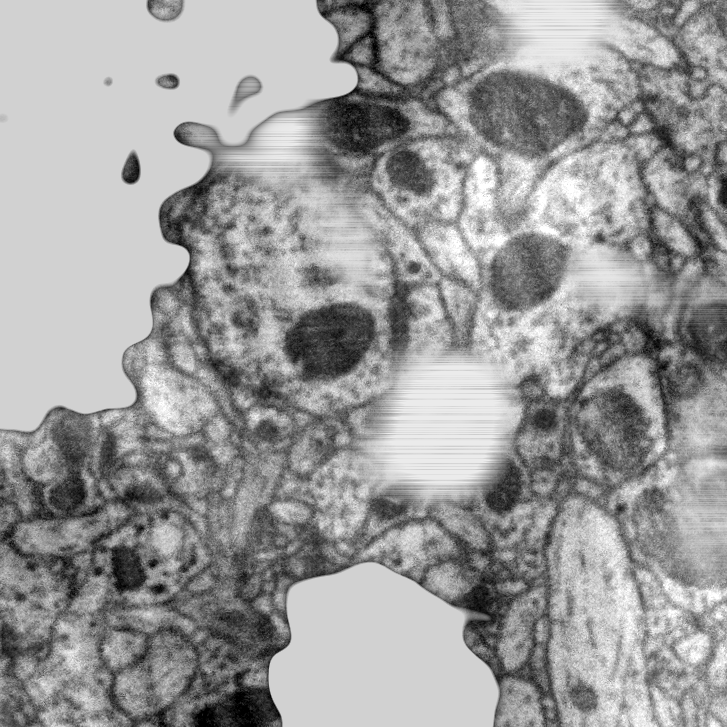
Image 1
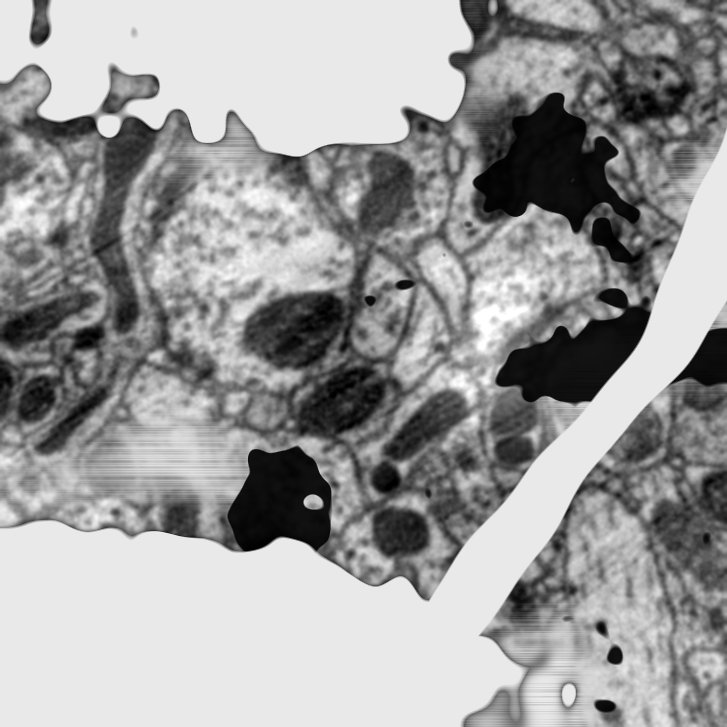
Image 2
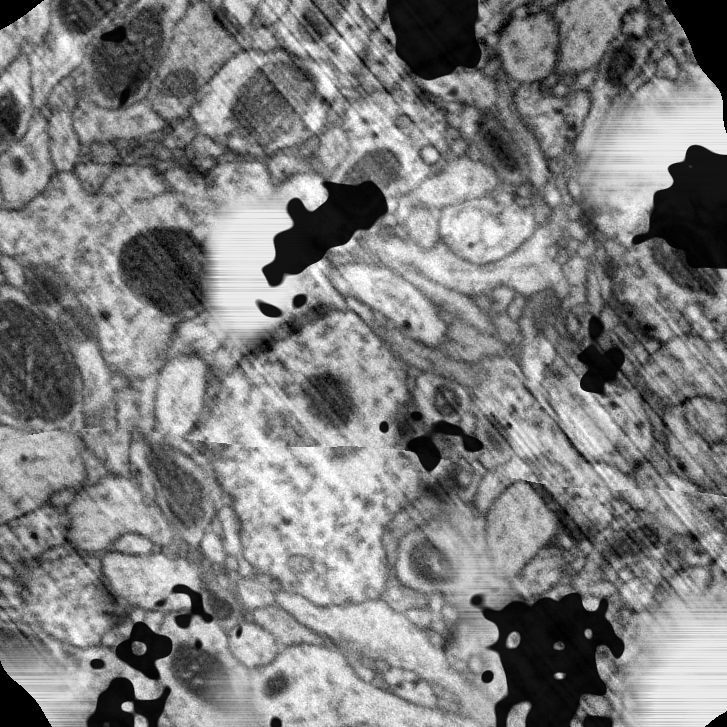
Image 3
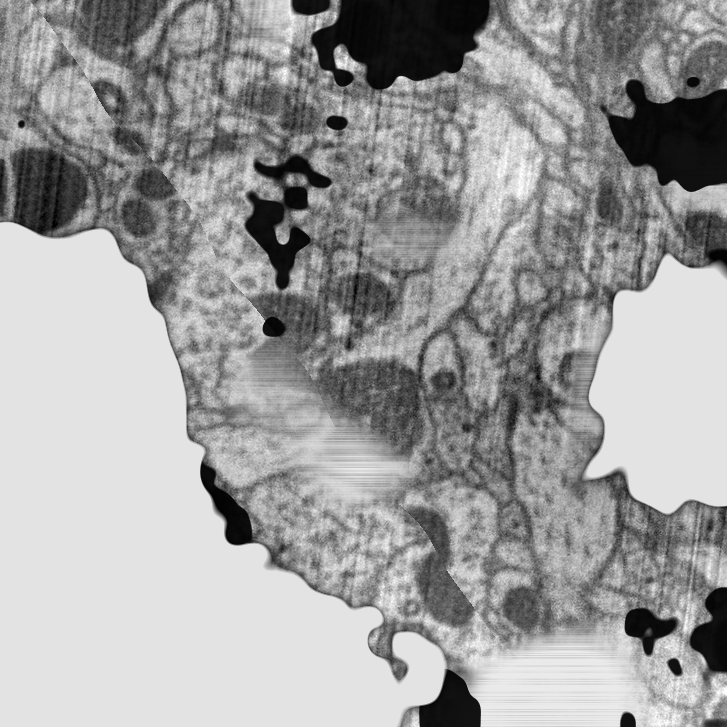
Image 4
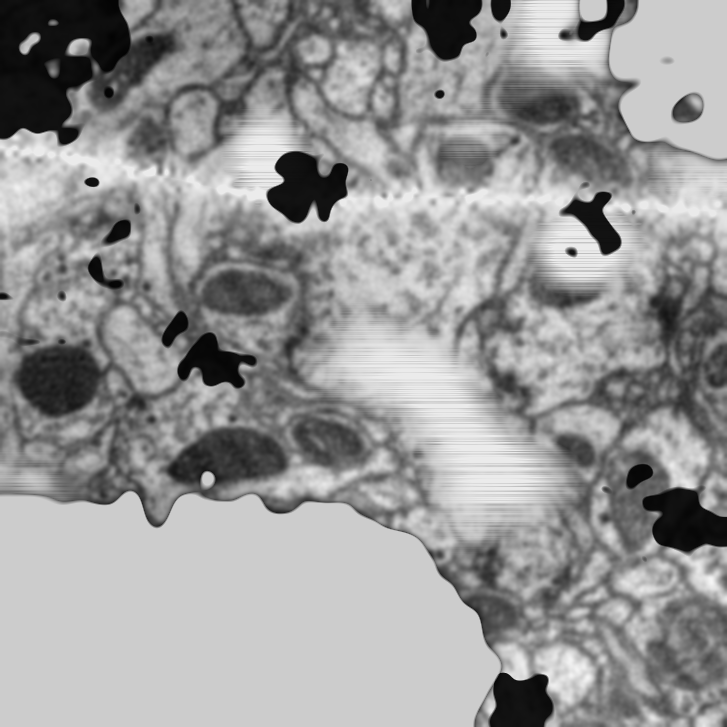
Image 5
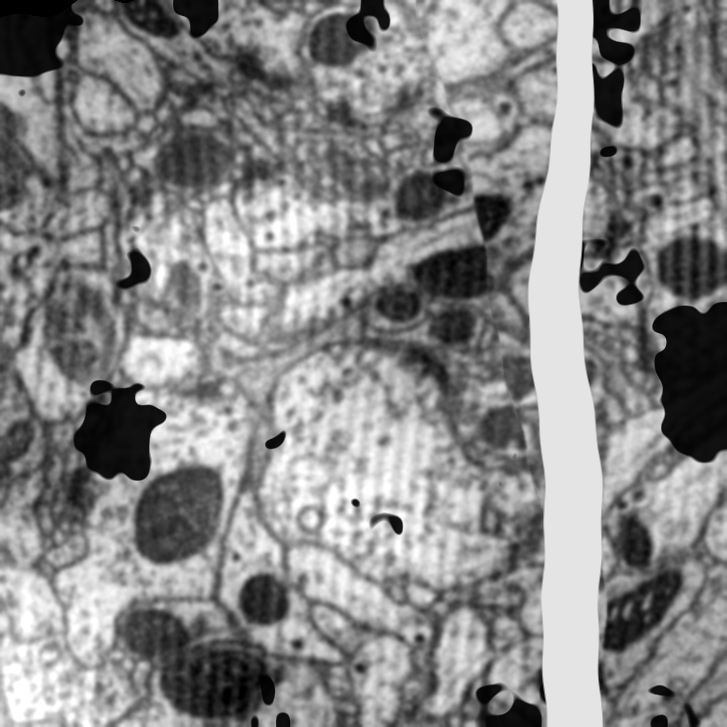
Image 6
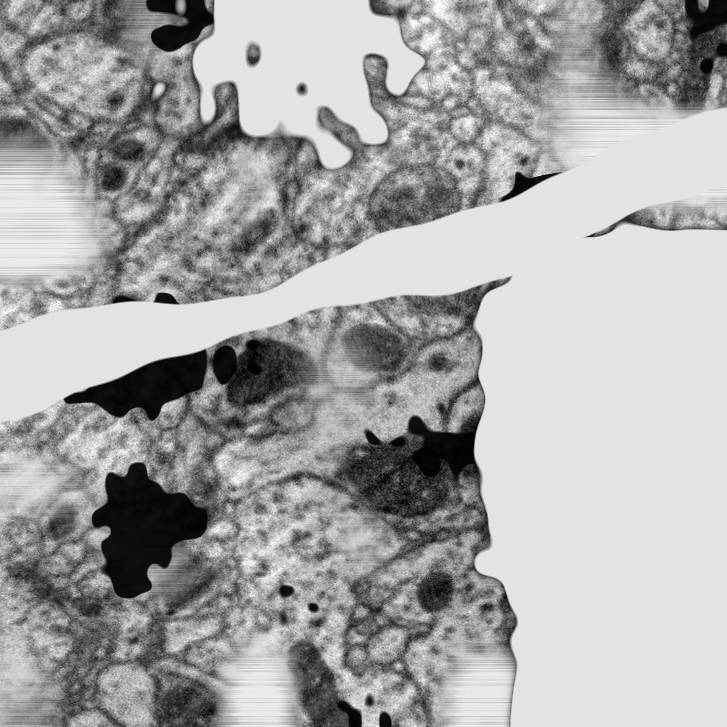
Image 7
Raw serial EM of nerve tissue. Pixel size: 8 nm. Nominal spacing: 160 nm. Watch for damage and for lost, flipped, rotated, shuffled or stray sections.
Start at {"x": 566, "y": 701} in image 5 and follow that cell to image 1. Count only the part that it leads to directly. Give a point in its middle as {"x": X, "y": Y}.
{"x": 514, "y": 711}

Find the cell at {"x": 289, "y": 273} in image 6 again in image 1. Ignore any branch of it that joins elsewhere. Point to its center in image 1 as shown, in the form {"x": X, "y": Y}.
{"x": 459, "y": 521}

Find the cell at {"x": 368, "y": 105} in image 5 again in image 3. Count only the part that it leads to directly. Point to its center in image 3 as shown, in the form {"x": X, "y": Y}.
{"x": 100, "y": 512}

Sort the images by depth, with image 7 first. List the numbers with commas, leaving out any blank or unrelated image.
7, 4, 2, 1, 3, 6, 5

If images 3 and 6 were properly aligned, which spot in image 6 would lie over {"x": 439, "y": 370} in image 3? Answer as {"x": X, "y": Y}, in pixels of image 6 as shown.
{"x": 387, "y": 299}

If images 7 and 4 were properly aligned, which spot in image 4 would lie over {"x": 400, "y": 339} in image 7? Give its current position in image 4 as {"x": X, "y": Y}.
{"x": 373, "y": 281}

